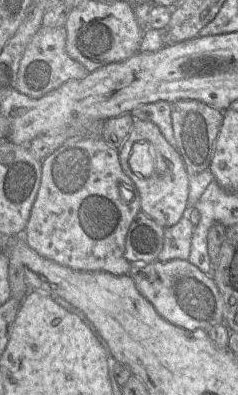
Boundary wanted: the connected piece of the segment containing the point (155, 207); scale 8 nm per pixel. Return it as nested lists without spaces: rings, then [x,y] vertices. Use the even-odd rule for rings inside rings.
[[[143,120],[134,121],[131,131],[119,148],[119,162],[123,172],[132,180],[139,192],[143,213],[163,228],[176,224],[183,217],[189,193],[189,174],[178,150],[166,141],[155,124]],[[136,142],[148,142],[152,147],[154,170],[148,178],[138,177],[130,168],[130,152]]]

